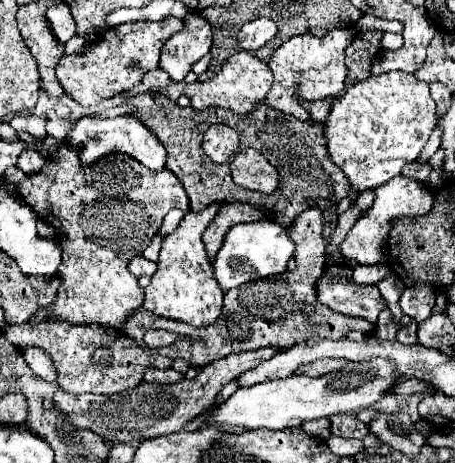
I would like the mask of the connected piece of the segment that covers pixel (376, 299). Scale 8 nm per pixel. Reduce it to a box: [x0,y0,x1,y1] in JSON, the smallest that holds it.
[315,263,387,323]

